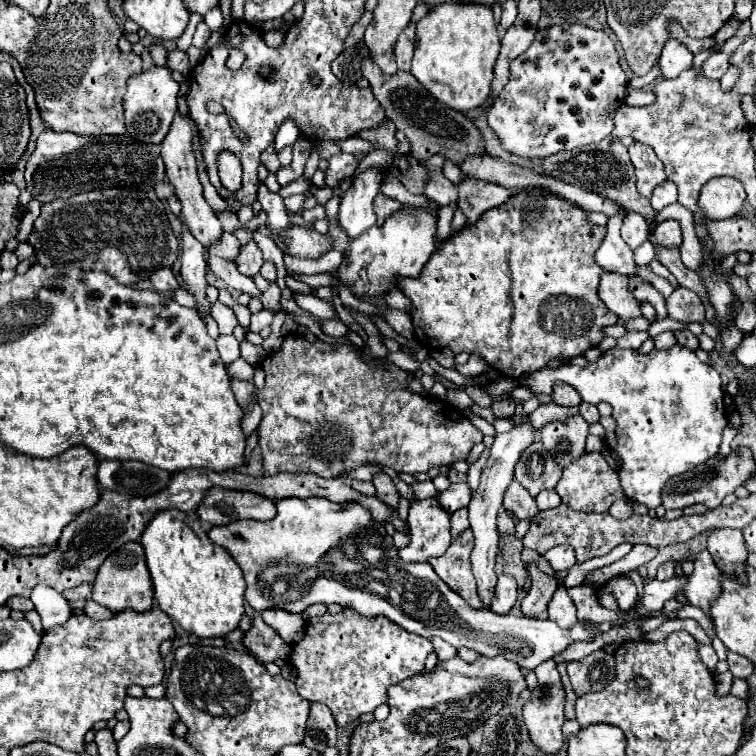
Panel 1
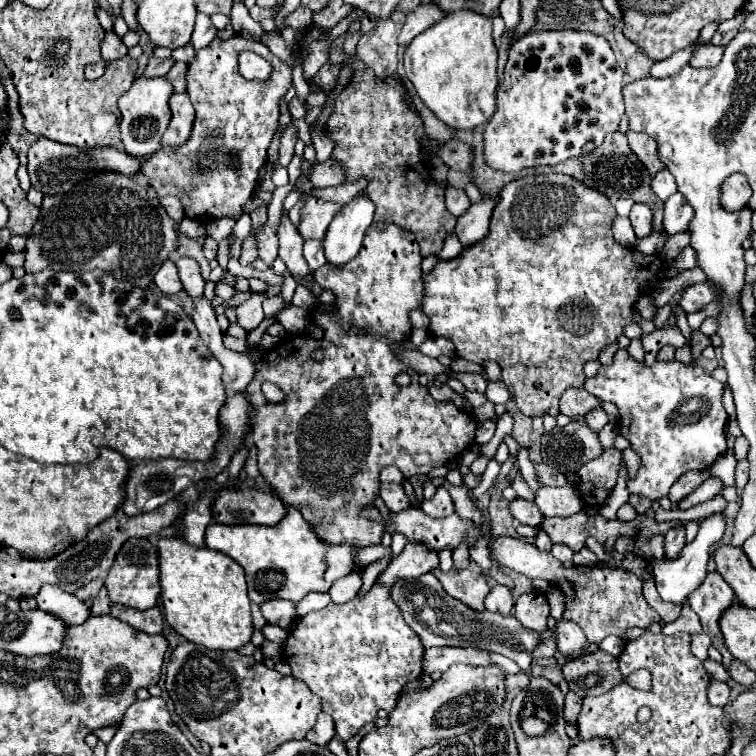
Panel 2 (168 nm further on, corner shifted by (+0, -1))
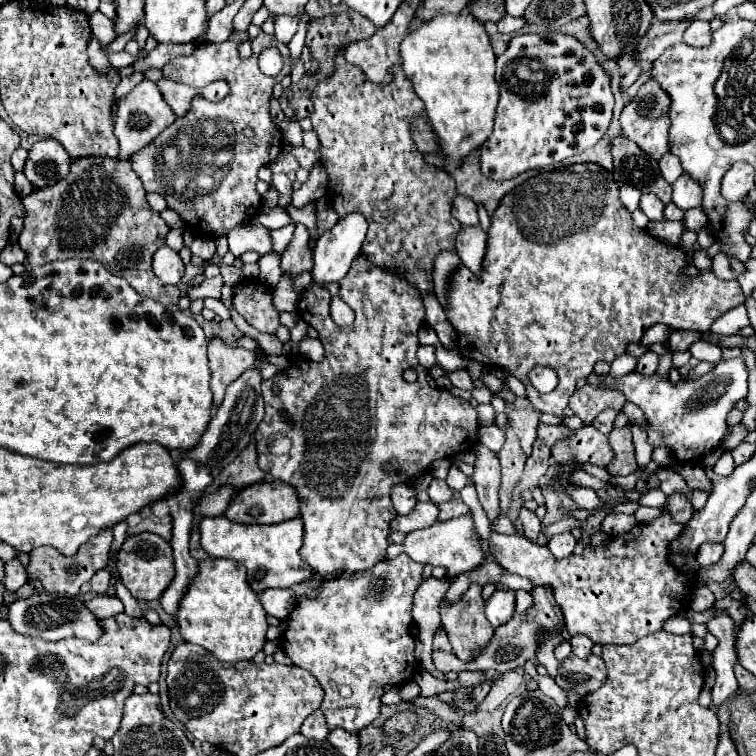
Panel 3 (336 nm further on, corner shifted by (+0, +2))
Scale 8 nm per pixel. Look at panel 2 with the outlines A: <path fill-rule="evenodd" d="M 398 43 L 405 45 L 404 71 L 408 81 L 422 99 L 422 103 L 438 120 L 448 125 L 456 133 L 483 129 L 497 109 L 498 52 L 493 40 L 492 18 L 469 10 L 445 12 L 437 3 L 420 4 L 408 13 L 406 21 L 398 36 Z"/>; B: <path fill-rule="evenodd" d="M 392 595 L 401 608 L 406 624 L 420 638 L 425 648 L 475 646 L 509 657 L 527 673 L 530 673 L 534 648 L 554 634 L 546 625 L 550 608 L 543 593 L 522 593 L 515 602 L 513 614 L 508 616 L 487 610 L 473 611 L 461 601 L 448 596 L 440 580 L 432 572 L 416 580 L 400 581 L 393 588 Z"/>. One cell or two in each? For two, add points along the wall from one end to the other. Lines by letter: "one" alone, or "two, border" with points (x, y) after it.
A: two, border (447, 12), (439, 21), (422, 30), (406, 46)
B: two, border (512, 616), (526, 628), (533, 631), (544, 632), (549, 630)

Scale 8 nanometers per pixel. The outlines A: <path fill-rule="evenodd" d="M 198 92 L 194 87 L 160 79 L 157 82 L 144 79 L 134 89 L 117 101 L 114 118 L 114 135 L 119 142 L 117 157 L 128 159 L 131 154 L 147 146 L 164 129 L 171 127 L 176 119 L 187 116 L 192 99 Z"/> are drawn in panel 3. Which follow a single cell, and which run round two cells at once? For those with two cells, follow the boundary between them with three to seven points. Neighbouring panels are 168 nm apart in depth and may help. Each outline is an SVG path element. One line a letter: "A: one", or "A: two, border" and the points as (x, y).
A: two, border (157, 82), (159, 92), (177, 118)

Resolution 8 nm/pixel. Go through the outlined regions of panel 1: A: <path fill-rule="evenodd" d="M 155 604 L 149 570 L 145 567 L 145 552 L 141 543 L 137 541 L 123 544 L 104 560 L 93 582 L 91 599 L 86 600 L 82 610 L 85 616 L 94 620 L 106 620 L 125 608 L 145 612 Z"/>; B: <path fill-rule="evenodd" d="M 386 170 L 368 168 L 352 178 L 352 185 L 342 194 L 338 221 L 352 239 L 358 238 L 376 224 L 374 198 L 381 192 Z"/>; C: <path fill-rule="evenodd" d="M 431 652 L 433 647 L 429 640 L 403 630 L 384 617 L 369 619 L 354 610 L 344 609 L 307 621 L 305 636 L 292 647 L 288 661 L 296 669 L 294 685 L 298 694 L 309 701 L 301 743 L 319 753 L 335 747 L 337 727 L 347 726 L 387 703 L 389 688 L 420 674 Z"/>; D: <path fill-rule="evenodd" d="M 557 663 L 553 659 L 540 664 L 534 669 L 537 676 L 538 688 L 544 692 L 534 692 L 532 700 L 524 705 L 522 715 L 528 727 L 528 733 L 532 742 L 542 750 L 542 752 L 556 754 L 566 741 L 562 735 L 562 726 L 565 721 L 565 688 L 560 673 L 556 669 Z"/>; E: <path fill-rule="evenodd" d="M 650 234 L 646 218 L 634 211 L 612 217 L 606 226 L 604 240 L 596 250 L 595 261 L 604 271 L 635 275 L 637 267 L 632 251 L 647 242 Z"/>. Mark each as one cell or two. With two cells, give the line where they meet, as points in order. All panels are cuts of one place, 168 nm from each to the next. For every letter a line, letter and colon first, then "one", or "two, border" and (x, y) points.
A: two, border (90, 599), (103, 605), (113, 613)
B: one
C: two, border (309, 703), (312, 701), (323, 703), (333, 716), (337, 726)
D: one
E: two, border (624, 216), (622, 218), (620, 236), (632, 250)

